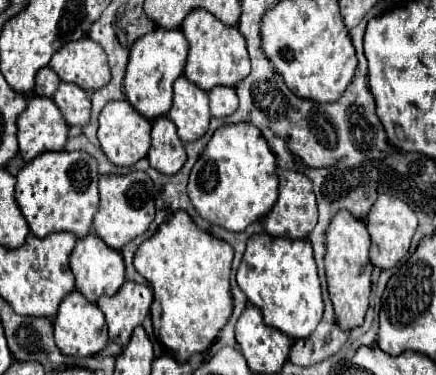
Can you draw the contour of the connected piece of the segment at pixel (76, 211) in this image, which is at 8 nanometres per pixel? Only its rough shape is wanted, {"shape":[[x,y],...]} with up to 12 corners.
{"shape":[[42,152],[16,176],[36,238],[88,236],[98,162]]}

